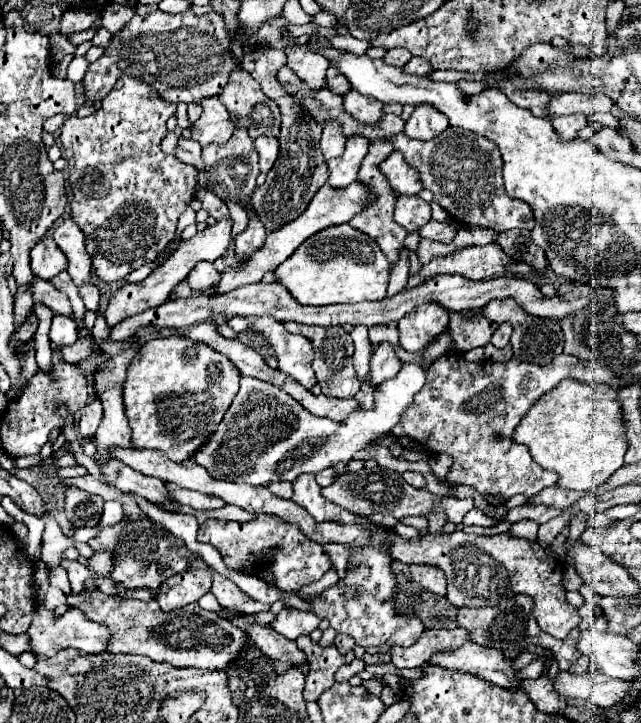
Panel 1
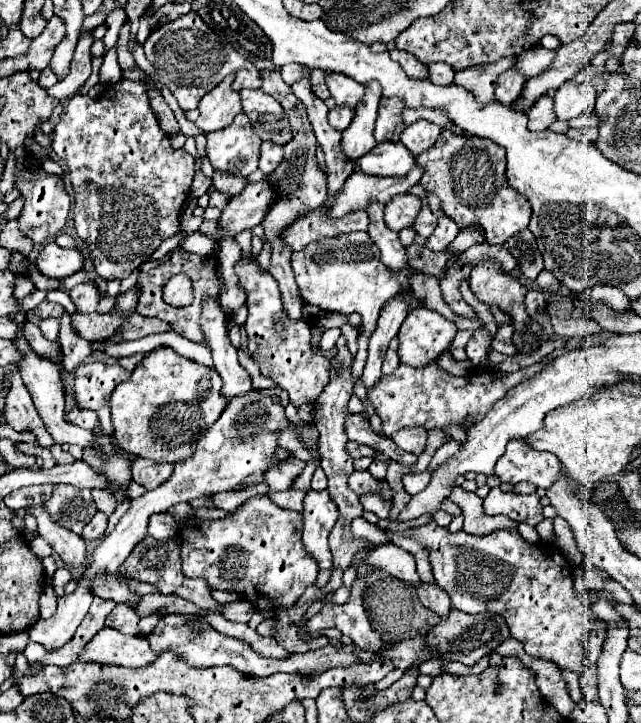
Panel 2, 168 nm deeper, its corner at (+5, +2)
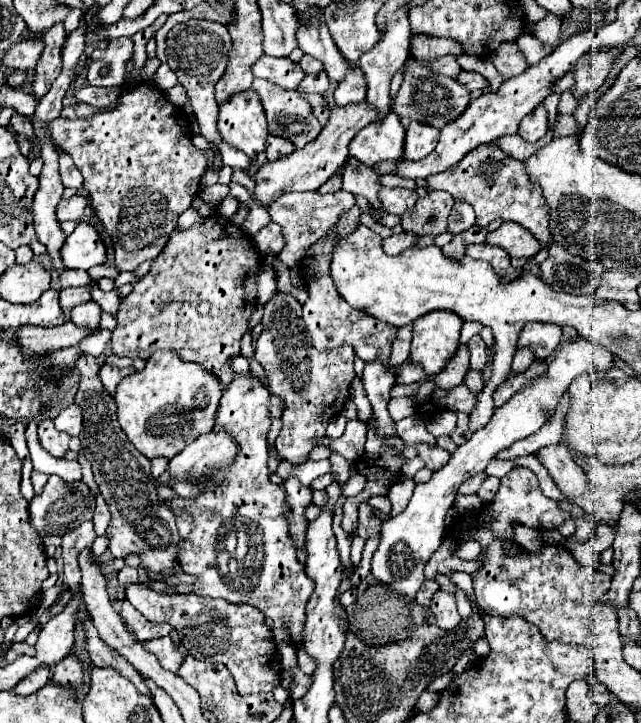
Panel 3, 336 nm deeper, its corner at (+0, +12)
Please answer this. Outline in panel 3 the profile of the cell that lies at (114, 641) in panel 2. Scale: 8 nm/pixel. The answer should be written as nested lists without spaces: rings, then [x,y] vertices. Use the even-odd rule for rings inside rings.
[[[163,636],[163,638],[157,638],[157,640],[145,640],[141,642],[143,648],[151,654],[157,656],[159,664],[169,670],[169,672],[177,672],[181,662],[183,662],[183,654],[177,650],[177,646],[171,642],[169,636]]]

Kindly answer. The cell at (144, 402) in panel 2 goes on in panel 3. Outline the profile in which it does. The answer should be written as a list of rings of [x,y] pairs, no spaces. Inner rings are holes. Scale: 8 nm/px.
[[[157,350],[141,372],[117,384],[117,418],[127,438],[143,456],[173,458],[201,434],[213,430],[221,394],[221,382],[211,372],[205,372],[201,364],[185,362],[177,352]]]

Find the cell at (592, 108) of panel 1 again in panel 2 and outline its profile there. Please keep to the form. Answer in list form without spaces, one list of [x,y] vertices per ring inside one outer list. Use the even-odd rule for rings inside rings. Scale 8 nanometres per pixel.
[[[544,96],[540,98],[540,102],[536,102],[536,106],[532,106],[532,110],[528,110],[528,130],[538,132],[548,128],[554,122],[556,114],[554,114],[554,106],[552,106],[552,98]]]

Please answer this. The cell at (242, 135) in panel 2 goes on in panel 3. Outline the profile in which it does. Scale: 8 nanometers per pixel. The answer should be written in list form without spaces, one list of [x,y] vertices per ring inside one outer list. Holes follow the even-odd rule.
[[[245,90],[223,102],[217,130],[225,144],[255,160],[265,150],[265,138],[269,136],[259,96],[253,90]]]

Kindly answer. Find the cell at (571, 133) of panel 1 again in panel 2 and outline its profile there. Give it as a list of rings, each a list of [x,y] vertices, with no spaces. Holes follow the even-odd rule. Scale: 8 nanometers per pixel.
[[[568,80],[568,82],[564,82],[564,86],[558,88],[558,92],[554,96],[554,112],[556,112],[558,120],[570,120],[580,114],[592,112],[596,98],[598,98],[598,94],[592,88],[592,84],[588,84],[588,82],[578,84],[574,80]]]

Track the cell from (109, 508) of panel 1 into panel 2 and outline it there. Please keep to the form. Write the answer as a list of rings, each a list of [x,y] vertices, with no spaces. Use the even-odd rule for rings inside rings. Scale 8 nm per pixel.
[[[98,512],[98,514],[84,526],[82,534],[88,534],[88,540],[94,542],[94,540],[98,540],[98,538],[104,534],[104,530],[106,530],[106,522],[108,522],[108,518],[106,518],[102,512]]]

